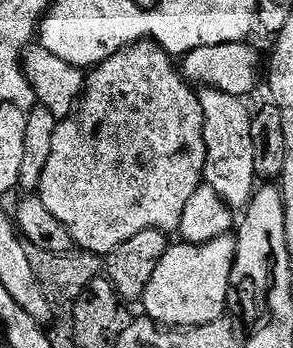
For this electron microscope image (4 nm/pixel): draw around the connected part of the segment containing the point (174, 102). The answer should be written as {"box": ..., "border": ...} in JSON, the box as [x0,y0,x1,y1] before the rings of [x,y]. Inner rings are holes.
{"box":[38,38,207,258],"border":[[[151,38],[137,40],[127,48],[118,50],[87,73],[84,94],[78,107],[72,115],[57,123],[50,158],[46,161],[46,170],[42,170],[38,195],[46,210],[50,210],[50,214],[54,214],[54,218],[58,218],[58,222],[62,222],[66,230],[70,230],[70,238],[77,249],[93,252],[96,256],[104,258],[115,248],[122,246],[122,242],[134,238],[134,234],[142,234],[142,230],[156,228],[165,234],[175,233],[182,222],[182,210],[186,210],[186,201],[190,194],[194,194],[194,190],[200,188],[204,179],[204,163],[207,161],[203,110],[197,89],[184,79],[178,71],[177,61],[175,64],[172,60],[175,59]]]}

